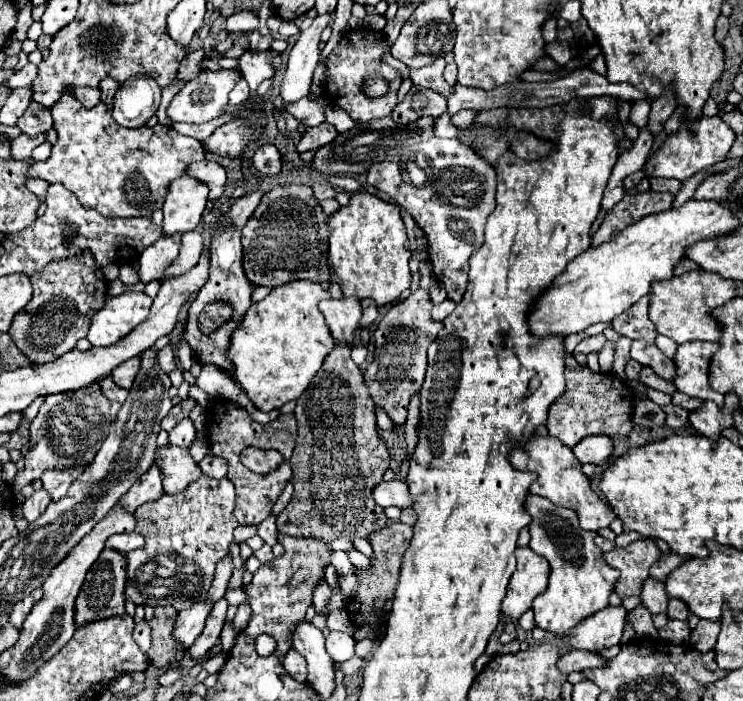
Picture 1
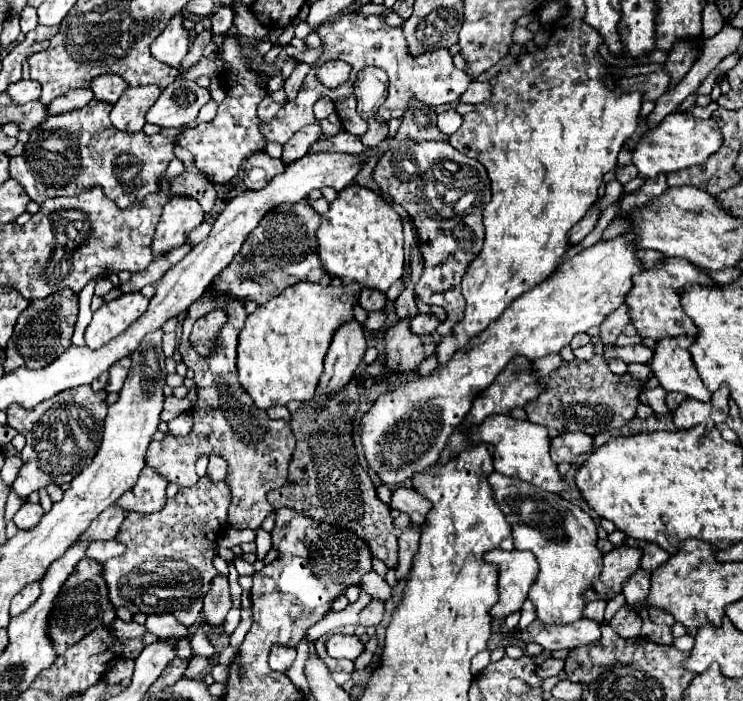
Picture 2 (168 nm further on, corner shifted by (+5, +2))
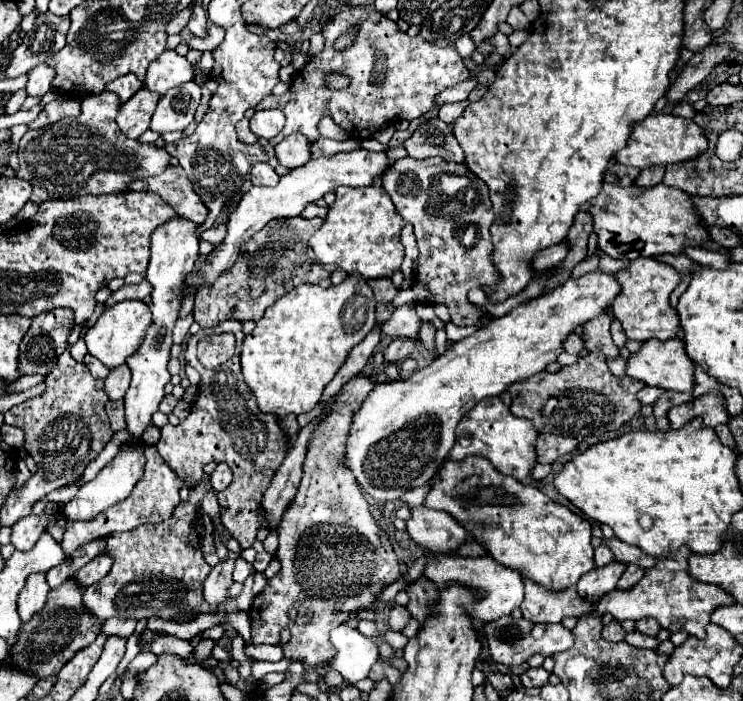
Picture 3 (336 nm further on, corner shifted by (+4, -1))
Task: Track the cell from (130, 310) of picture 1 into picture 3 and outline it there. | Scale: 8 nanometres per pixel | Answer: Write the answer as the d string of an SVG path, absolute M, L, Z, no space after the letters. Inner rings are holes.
M125 300L119 302L111 308L107 308L99 320L85 332L85 342L87 342L87 350L91 356L95 356L97 360L101 360L105 366L115 368L125 364L125 358L129 354L133 354L137 350L137 346L141 344L145 330L151 322L151 310L145 302L141 300Z

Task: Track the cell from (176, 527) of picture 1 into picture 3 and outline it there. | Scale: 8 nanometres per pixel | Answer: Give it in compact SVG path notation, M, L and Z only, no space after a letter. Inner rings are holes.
M209 480L199 482L191 488L189 500L179 502L171 518L157 524L141 524L127 532L107 536L107 552L113 556L113 568L101 582L87 586L85 608L97 618L163 618L185 620L189 614L197 614L203 604L203 580L211 566L205 562L203 552L197 544L195 514L201 498L215 492Z

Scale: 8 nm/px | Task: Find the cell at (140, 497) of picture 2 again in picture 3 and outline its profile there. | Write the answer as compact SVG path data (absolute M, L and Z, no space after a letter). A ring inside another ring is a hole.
M145 446L145 474L143 478L137 482L137 486L133 488L133 492L119 504L115 504L113 508L97 514L93 520L89 522L71 522L67 520L67 528L65 528L65 536L61 546L65 548L65 554L71 556L75 552L77 546L101 538L101 536L109 536L111 532L123 532L123 530L133 530L139 524L145 522L163 522L171 516L173 508L179 504L179 488L183 486L183 482L177 478L177 474L163 462L163 458L157 454L155 446Z

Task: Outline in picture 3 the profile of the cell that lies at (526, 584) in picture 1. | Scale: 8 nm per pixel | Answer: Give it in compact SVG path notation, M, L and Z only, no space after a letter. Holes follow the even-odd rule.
M427 552L427 566L423 576L433 580L437 586L445 586L449 580L463 582L465 586L473 588L481 602L473 608L471 616L481 622L493 622L505 614L511 614L513 608L521 606L523 602L523 576L519 570L507 568L493 560L491 556L481 556L481 558L463 558L463 556L439 556L433 552Z

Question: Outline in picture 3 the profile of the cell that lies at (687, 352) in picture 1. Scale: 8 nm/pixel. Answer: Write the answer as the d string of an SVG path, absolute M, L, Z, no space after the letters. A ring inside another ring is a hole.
M679 338L673 340L647 340L643 342L643 348L635 354L631 354L627 362L627 374L635 380L645 382L647 386L659 386L665 390L675 392L693 392L695 388L695 364L685 354L685 344Z

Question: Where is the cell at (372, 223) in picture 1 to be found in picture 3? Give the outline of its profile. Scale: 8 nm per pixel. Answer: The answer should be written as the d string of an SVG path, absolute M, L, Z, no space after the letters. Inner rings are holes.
M341 186L339 190L335 190L337 200L333 206L329 206L329 214L323 222L323 226L311 236L309 246L313 248L313 254L317 258L317 262L329 270L341 270L345 274L361 274L365 280L373 280L373 278L391 278L395 270L399 270L401 262L403 262L403 244L399 242L399 234L403 228L403 218L397 214L389 194L383 188L345 188Z

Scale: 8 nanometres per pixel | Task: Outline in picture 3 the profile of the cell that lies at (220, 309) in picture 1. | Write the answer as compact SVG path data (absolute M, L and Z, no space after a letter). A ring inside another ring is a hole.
M209 334L197 342L197 358L205 368L217 368L233 356L235 338L233 334Z

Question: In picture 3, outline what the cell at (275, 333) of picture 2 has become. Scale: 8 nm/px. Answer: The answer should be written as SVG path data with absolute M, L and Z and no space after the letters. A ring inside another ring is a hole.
M359 274L347 276L339 286L321 288L301 284L275 302L243 340L241 370L257 398L261 412L277 416L313 410L323 388L333 380L349 350L359 344L375 324L375 300Z

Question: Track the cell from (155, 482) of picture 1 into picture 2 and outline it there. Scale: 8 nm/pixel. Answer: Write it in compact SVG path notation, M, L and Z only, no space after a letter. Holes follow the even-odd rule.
M112 505L108 507L108 511L102 511L94 521L92 527L88 527L88 531L84 531L84 535L78 541L108 541L116 537L116 531L120 527L120 523L126 519L126 511L120 511L120 507Z

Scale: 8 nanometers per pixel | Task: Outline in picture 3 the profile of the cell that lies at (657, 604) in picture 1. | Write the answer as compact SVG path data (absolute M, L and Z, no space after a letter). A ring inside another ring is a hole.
M627 564L625 574L623 574L621 580L617 582L617 588L621 588L621 590L629 590L629 586L635 586L635 584L643 578L643 574L645 574L643 568L639 568L639 566L635 566L635 564Z

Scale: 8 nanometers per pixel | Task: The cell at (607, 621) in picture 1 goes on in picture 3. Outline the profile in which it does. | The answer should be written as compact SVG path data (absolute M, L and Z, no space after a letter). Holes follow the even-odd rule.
M503 616L499 620L485 624L483 638L487 640L487 648L489 648L491 656L505 666L519 666L533 654L555 656L573 646L573 632L569 628L565 628L563 624L533 624L525 618L515 620L513 616Z

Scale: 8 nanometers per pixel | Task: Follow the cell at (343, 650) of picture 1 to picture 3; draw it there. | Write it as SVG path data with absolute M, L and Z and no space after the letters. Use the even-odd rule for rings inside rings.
M337 626L331 630L331 644L335 656L329 660L329 668L341 672L341 676L351 682L367 678L371 666L379 658L377 646L351 626Z

